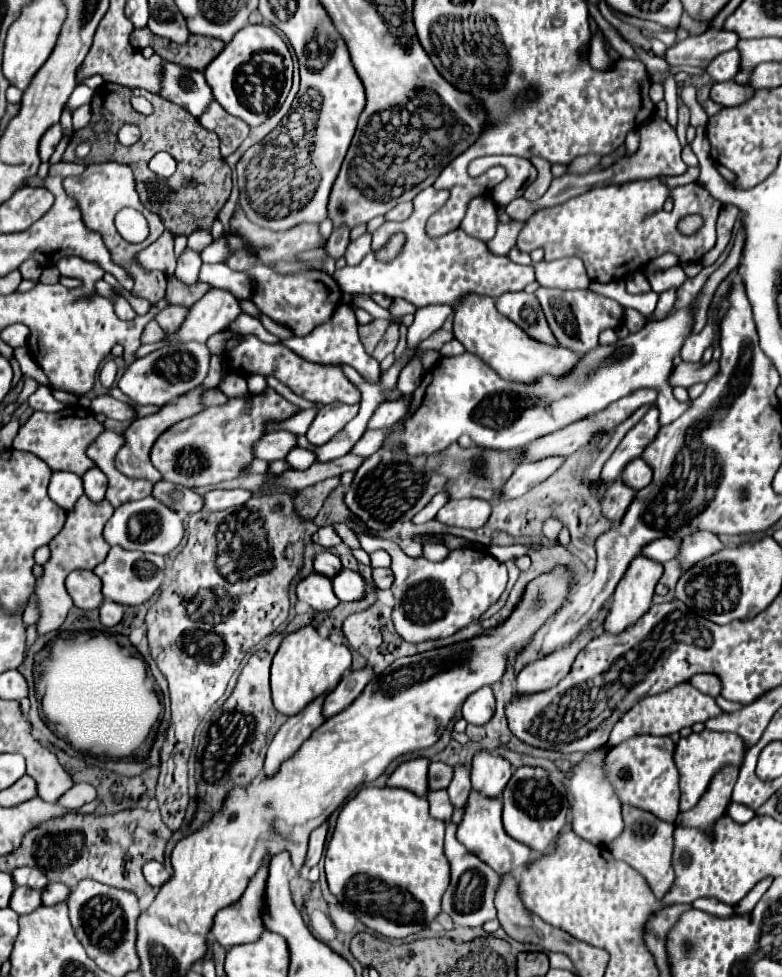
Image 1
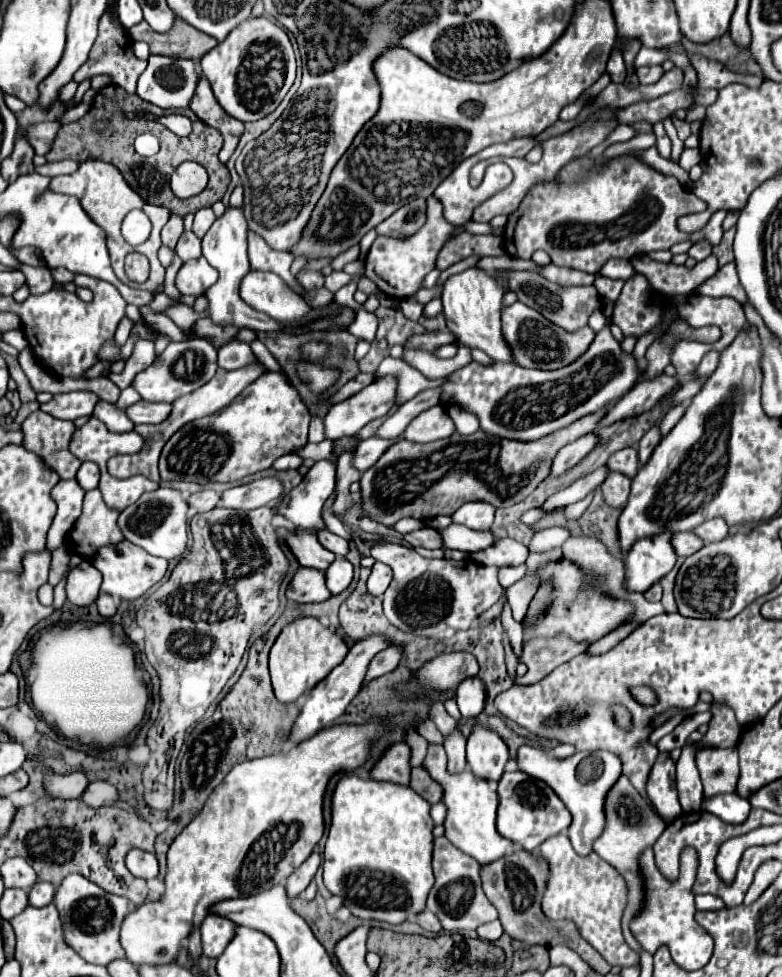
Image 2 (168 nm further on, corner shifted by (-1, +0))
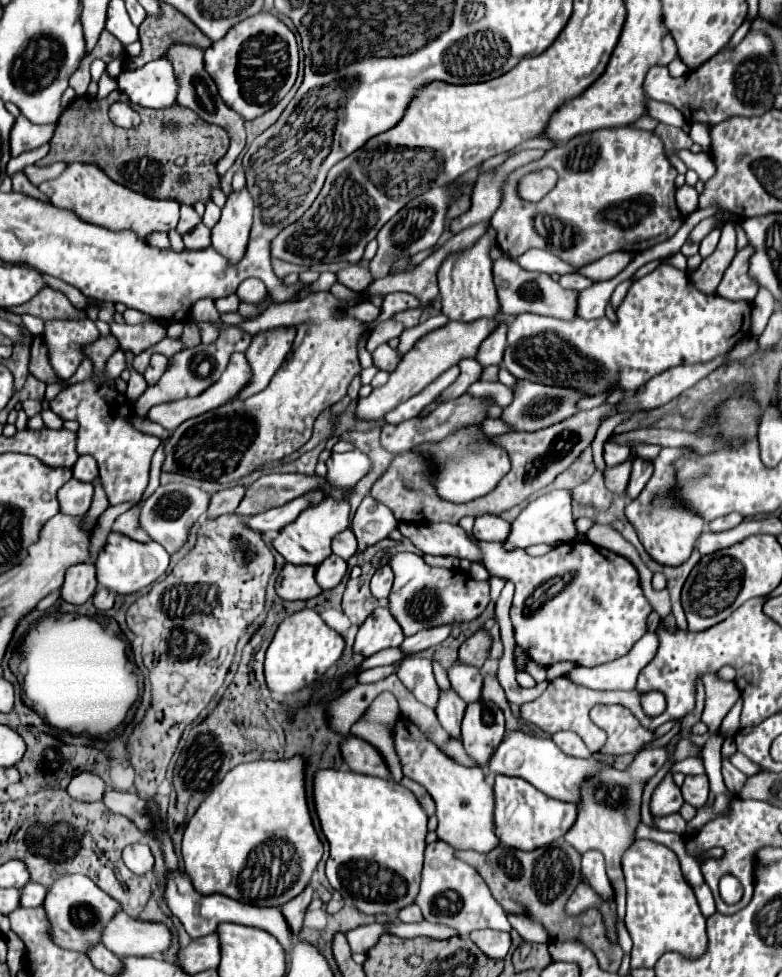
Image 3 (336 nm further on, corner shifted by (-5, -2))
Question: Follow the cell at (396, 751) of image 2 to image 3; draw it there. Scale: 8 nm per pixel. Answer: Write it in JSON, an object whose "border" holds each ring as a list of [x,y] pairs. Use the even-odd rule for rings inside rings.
{"border":[[[350,738],[342,742],[342,756],[344,762],[358,774],[392,780],[390,768],[386,766],[382,754],[362,738]]]}

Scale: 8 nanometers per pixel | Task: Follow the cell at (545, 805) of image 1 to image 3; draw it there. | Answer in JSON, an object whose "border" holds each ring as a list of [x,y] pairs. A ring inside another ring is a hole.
{"border":[[[496,776],[494,784],[494,796],[496,796],[496,810],[494,810],[494,826],[496,836],[512,848],[530,852],[538,850],[538,846],[548,846],[550,842],[562,838],[572,826],[578,816],[578,808],[570,806],[566,802],[558,802],[544,792],[536,790],[530,782],[514,776]]]}

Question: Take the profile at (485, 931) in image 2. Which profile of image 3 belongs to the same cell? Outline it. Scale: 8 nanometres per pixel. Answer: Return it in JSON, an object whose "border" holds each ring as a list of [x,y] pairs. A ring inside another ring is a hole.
{"border":[[[476,930],[470,934],[470,940],[490,958],[504,958],[512,944],[508,932],[496,932],[496,930]]]}

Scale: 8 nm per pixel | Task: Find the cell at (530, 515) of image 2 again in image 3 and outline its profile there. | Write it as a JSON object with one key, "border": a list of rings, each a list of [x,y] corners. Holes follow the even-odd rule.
{"border":[[[484,514],[484,516],[476,516],[472,534],[474,534],[476,540],[498,542],[498,540],[506,540],[508,538],[510,528],[512,528],[512,524],[506,522],[506,520],[502,520],[500,516]]]}

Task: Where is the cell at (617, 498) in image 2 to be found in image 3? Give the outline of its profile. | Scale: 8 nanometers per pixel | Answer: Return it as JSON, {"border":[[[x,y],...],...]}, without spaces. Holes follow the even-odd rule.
{"border":[[[624,462],[622,466],[606,468],[606,472],[604,472],[606,488],[608,488],[612,494],[626,496],[628,482],[630,482],[630,472],[632,472],[632,462]]]}

